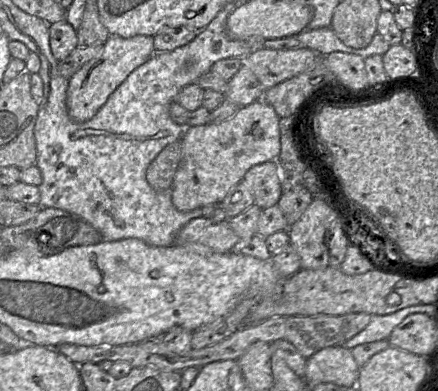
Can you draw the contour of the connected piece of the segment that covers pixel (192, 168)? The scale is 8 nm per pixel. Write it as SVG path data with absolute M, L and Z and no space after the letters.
M260 99L240 107L231 118L220 123L186 127L181 141L181 159L172 185L172 203L178 211L189 212L209 204L219 204L252 166L277 158L281 149L280 118L272 106Z

